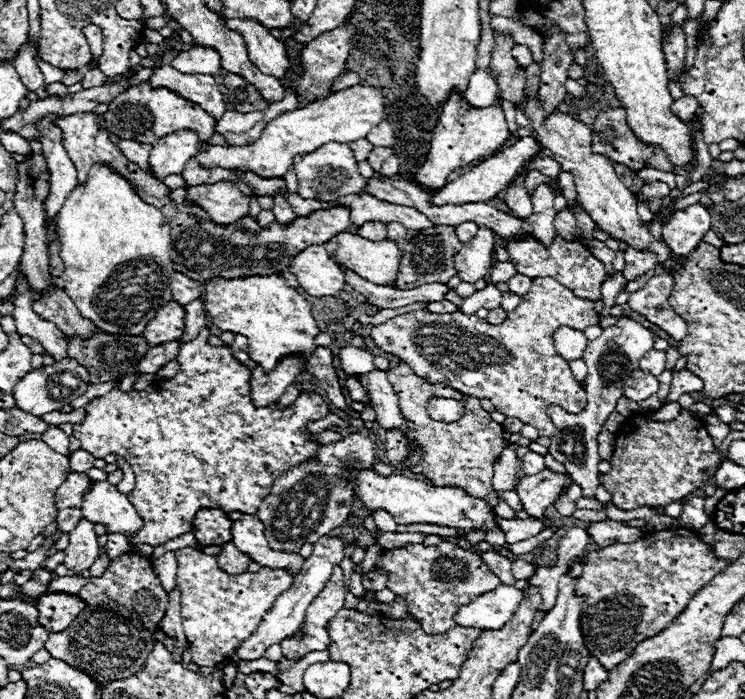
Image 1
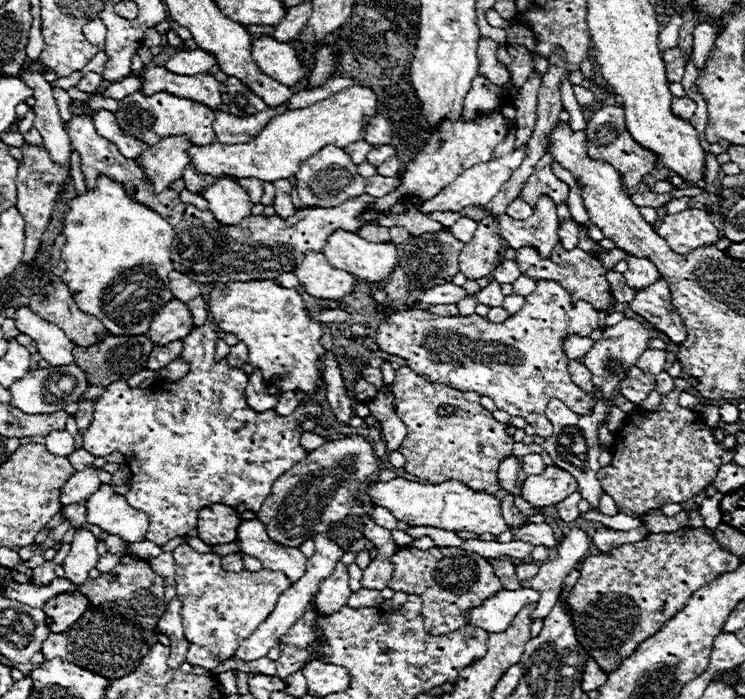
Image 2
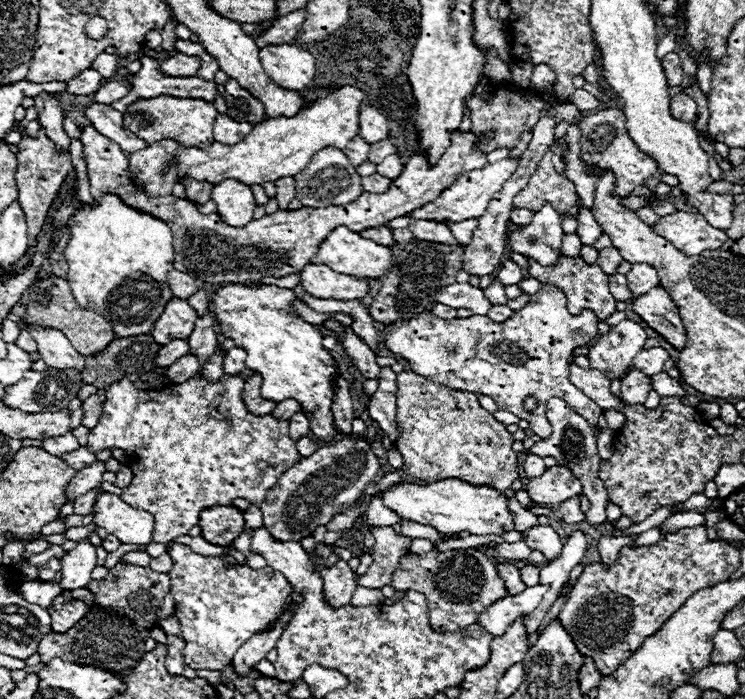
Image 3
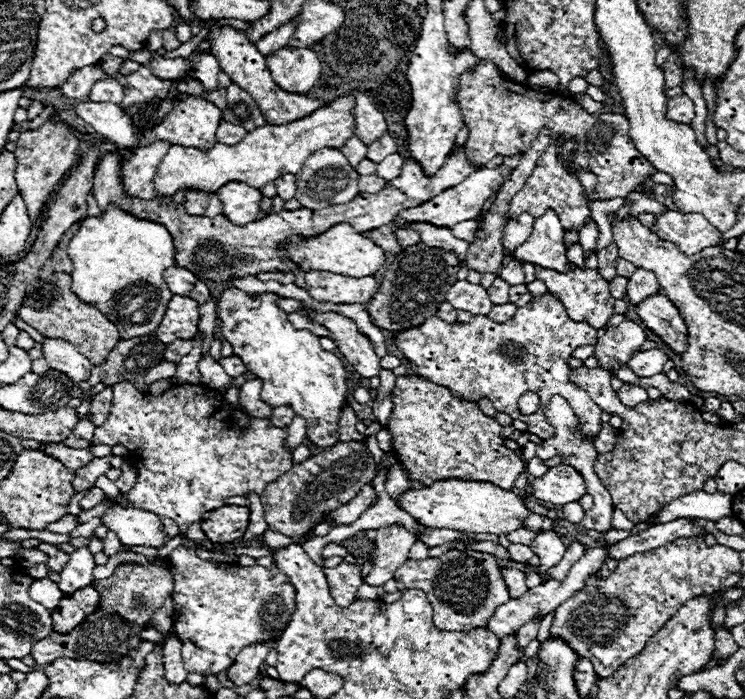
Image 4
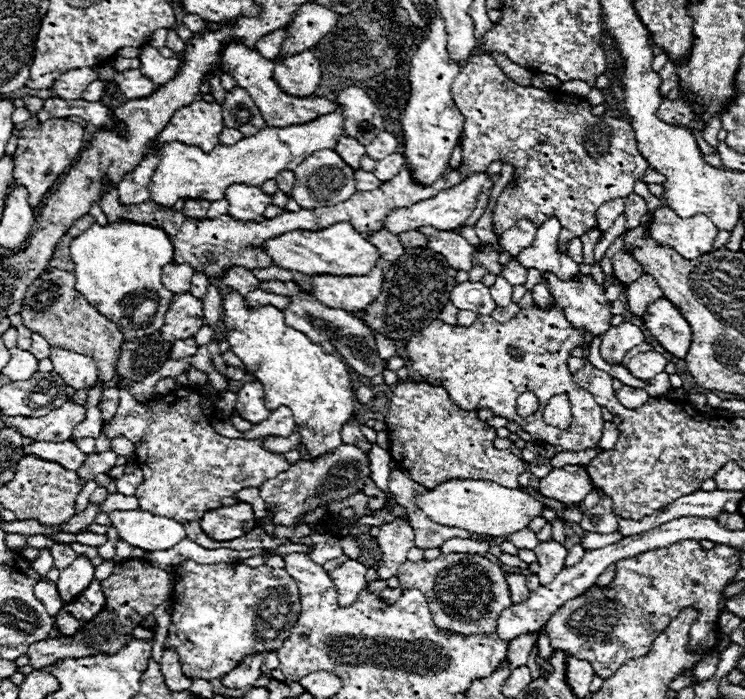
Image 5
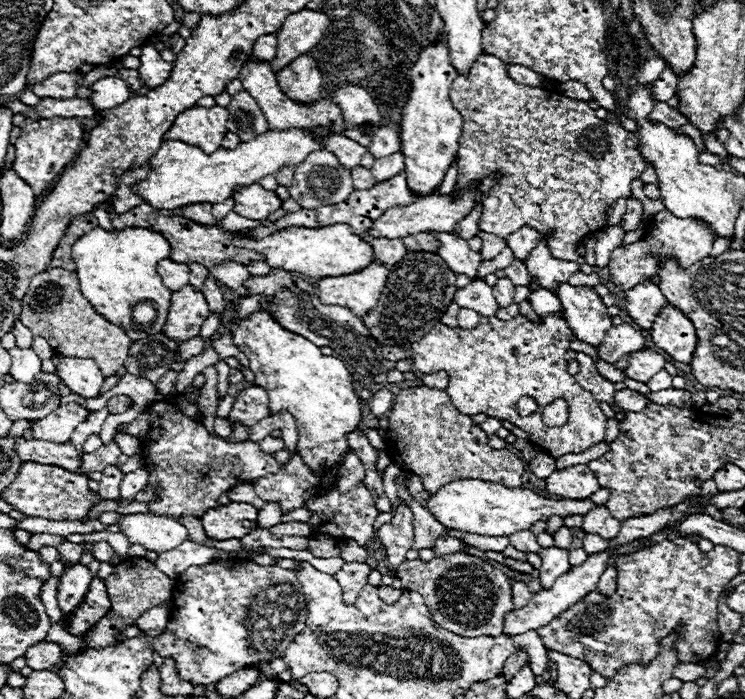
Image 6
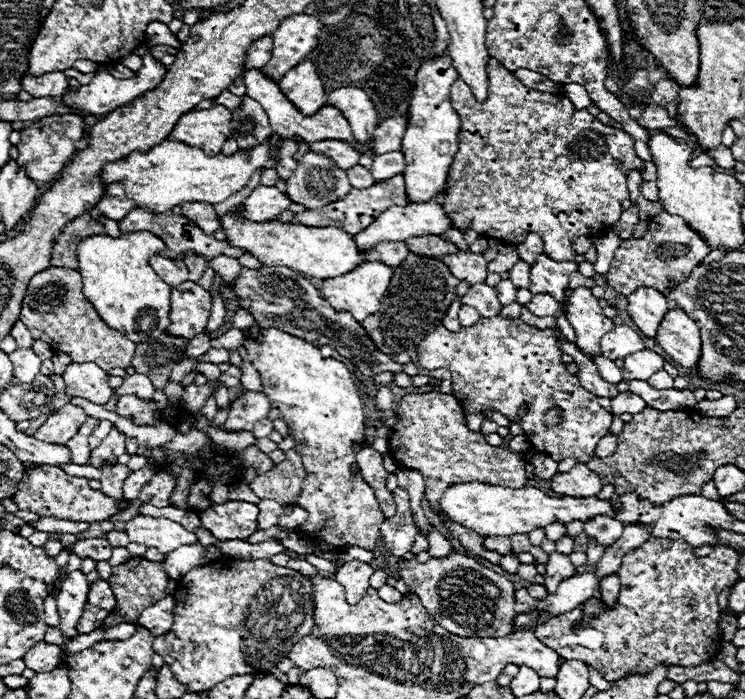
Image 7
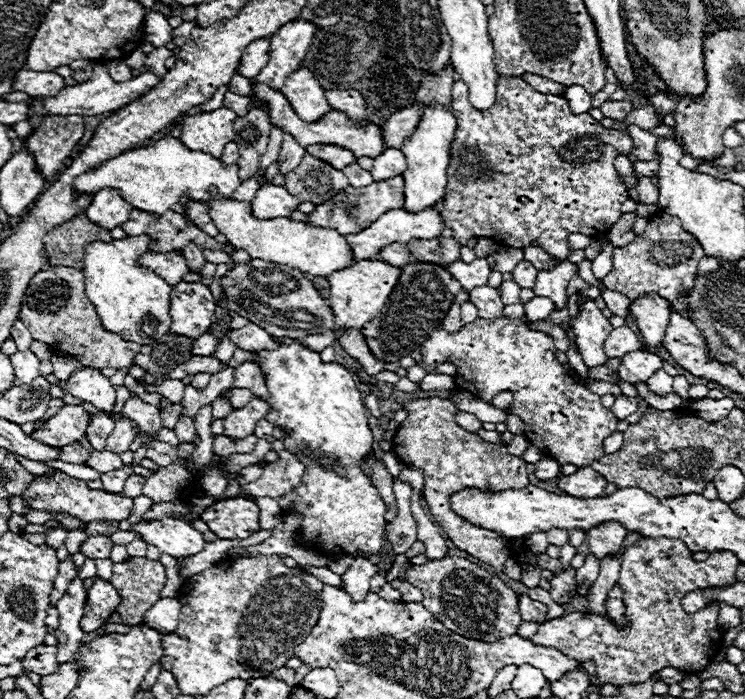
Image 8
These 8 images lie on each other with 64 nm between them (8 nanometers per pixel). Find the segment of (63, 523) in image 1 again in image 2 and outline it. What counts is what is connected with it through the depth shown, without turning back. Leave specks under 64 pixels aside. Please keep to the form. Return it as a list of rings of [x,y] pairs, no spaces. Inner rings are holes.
[[[86,500],[78,502],[78,504],[70,504],[66,510],[64,510],[66,518],[72,520],[72,526],[78,528],[82,524],[86,524]]]

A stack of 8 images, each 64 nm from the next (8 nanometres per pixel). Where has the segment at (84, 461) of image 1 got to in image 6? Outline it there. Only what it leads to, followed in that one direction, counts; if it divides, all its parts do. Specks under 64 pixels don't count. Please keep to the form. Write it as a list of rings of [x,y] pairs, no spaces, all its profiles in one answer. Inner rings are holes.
[[[16,438],[14,442],[16,454],[22,462],[38,462],[38,464],[54,464],[60,468],[68,468],[70,472],[80,466],[76,448],[68,444],[52,444],[44,440],[24,440]]]

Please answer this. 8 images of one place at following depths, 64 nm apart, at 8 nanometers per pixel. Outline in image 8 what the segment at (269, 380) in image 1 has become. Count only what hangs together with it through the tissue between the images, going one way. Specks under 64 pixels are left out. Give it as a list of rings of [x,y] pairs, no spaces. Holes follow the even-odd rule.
[[[252,398],[244,408],[232,410],[224,420],[224,436],[232,440],[242,440],[254,434],[254,426],[260,418],[268,414],[268,404],[262,398]]]

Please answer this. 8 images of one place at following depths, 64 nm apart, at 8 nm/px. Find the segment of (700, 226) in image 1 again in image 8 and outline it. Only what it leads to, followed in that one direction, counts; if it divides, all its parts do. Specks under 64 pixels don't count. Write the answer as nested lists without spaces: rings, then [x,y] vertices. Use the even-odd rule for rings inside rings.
[[[658,212],[648,218],[646,232],[636,236],[634,240],[623,247],[614,248],[612,252],[612,270],[606,278],[602,278],[604,286],[610,290],[616,290],[630,300],[640,298],[642,294],[656,292],[664,300],[668,300],[670,308],[680,312],[682,316],[688,316],[688,302],[680,300],[688,296],[688,292],[694,288],[696,268],[698,262],[704,258],[704,250],[698,244],[698,240],[688,234],[676,216],[670,216],[666,212]]]

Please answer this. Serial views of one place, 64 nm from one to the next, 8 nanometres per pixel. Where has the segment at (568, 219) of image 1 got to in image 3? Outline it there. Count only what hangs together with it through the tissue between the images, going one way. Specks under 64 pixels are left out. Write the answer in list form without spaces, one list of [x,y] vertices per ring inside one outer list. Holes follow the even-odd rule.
[[[564,234],[564,240],[562,240],[562,254],[568,256],[568,258],[578,258],[580,256],[580,238],[574,234],[574,236],[566,236]]]

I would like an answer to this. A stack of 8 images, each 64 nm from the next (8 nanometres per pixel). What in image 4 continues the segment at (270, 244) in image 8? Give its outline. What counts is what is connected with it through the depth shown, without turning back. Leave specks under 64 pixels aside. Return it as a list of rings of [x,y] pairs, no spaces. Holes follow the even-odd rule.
[[[336,224],[330,230],[326,230],[324,234],[310,236],[310,238],[292,236],[282,246],[288,252],[288,258],[292,262],[296,262],[302,272],[308,272],[308,270],[326,270],[326,272],[354,276],[354,278],[376,274],[380,270],[384,258],[386,258],[384,250],[380,246],[376,246],[372,240],[364,238],[362,234],[354,232],[354,228],[350,224]]]

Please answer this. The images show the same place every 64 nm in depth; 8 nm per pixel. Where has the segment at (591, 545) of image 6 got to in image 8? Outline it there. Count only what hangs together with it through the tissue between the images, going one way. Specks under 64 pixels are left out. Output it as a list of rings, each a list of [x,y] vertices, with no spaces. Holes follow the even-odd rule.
[[[588,554],[584,566],[578,568],[576,570],[576,576],[574,576],[574,580],[578,584],[578,592],[584,596],[586,590],[588,590],[588,586],[594,584],[596,578],[598,578],[598,560],[592,554]]]

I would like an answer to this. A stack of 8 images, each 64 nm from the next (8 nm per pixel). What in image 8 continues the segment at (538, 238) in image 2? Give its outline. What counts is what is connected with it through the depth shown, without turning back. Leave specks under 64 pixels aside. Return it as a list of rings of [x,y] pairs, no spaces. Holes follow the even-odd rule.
[[[560,262],[554,270],[538,272],[534,292],[540,294],[540,296],[550,298],[550,300],[554,302],[556,310],[562,310],[562,308],[566,308],[566,304],[568,304],[568,292],[566,292],[568,280],[570,280],[576,272],[578,272],[578,266],[572,264],[572,262]]]

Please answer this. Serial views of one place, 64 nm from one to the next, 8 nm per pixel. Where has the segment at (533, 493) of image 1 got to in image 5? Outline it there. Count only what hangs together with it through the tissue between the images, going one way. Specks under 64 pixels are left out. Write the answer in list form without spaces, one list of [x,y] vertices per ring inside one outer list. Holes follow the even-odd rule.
[[[564,466],[554,468],[546,478],[542,478],[538,490],[546,498],[554,498],[564,504],[578,504],[594,490],[594,484],[586,468]]]

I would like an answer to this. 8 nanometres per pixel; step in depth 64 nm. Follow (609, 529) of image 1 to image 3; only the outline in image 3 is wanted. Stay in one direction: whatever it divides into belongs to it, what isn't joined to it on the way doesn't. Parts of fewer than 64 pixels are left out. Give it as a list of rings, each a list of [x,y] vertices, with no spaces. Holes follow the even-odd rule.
[[[602,536],[598,542],[598,552],[600,552],[600,560],[604,562],[604,566],[612,566],[614,560],[618,558],[618,552],[622,546],[628,544],[628,540],[632,540],[634,536]]]

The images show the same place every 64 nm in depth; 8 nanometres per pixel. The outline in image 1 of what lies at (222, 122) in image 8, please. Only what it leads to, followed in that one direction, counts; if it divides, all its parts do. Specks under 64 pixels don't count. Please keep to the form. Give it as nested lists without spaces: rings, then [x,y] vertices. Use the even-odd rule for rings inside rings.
[[[148,82],[138,84],[120,96],[116,96],[110,102],[110,110],[104,114],[106,126],[126,140],[138,140],[144,144],[156,144],[160,138],[178,132],[178,130],[194,130],[200,136],[200,142],[208,142],[214,134],[216,120],[202,110],[198,104],[178,96],[176,92],[170,92],[168,88],[150,88]]]

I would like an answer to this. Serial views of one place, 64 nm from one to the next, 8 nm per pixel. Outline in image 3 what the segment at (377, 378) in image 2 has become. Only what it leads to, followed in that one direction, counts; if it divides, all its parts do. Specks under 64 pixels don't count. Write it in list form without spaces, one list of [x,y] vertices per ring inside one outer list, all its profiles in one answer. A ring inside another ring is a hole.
[[[326,320],[326,322],[322,322],[322,326],[338,334],[338,340],[340,340],[344,352],[350,356],[352,364],[360,370],[360,374],[366,380],[368,378],[378,378],[380,366],[376,364],[376,354],[370,350],[370,346],[360,336],[354,334],[354,330],[350,326],[342,326],[336,320]]]

